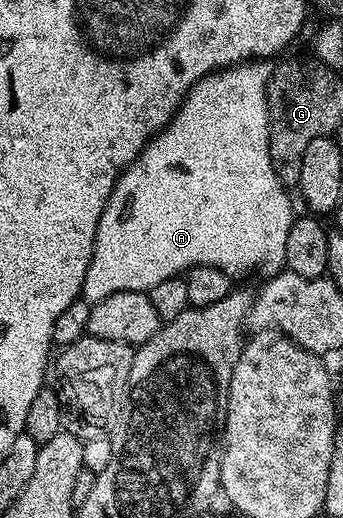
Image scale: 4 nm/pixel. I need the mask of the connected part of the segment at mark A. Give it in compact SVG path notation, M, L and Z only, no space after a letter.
M267 59L242 61L240 65L231 65L228 69L221 69L218 73L210 73L203 77L183 98L179 104L179 111L171 118L171 123L160 129L146 147L139 153L139 158L132 165L128 165L119 174L119 181L113 187L113 195L109 195L109 203L101 215L101 223L97 227L97 239L93 247L93 259L89 263L89 271L85 275L85 283L81 296L92 303L105 299L117 291L137 291L145 293L161 279L178 277L186 274L187 270L198 265L209 265L225 270L233 279L239 279L242 273L251 273L254 269L263 268L264 274L274 275L285 265L285 239L289 239L289 227L293 220L291 213L291 197L279 176L269 155L269 131L271 120L267 110L267 84L271 78L272 62Z

